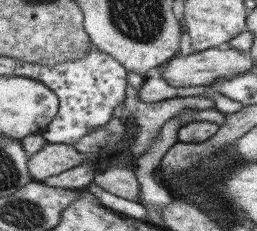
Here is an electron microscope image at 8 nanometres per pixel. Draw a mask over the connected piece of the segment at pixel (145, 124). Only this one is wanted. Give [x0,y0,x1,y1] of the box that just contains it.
[119,84,214,156]

